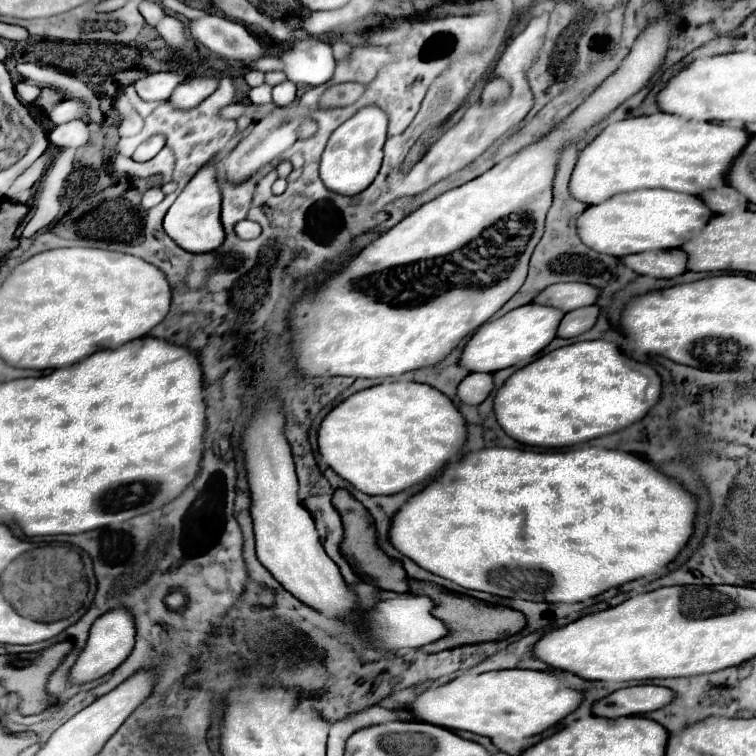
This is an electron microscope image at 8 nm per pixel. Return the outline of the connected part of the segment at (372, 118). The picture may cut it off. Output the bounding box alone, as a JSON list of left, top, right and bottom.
[320,106,388,196]

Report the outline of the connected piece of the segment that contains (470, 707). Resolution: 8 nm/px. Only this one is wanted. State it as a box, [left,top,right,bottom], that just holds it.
[410,670,584,740]

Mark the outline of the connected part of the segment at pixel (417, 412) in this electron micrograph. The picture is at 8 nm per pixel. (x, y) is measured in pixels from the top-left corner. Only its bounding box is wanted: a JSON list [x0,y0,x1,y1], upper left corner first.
[318,382,468,496]

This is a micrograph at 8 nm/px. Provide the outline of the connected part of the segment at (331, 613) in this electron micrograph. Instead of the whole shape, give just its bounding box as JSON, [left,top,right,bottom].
[244,400,360,620]

